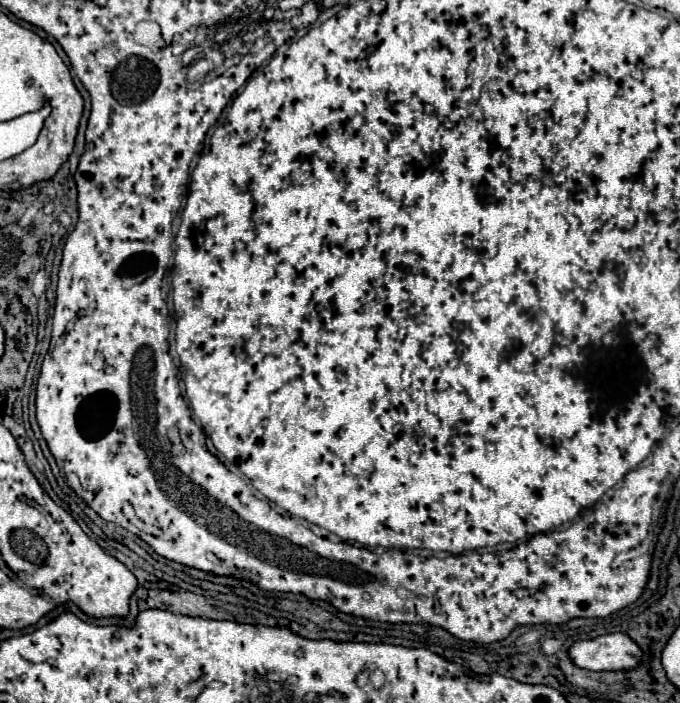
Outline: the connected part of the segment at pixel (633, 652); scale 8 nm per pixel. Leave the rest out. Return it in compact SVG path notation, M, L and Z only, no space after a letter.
M608 633L596 639L576 641L568 649L574 665L590 671L632 669L640 661L640 647L624 633Z

